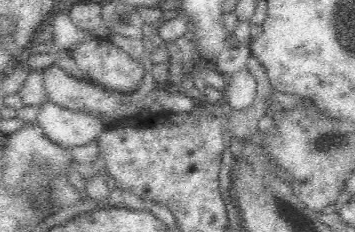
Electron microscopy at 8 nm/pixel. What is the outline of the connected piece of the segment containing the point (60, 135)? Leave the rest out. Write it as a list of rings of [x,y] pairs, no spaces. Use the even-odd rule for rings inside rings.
[[[43,102],[34,121],[51,141],[75,148],[96,140],[107,127],[99,117],[80,110],[69,110],[52,102]]]

